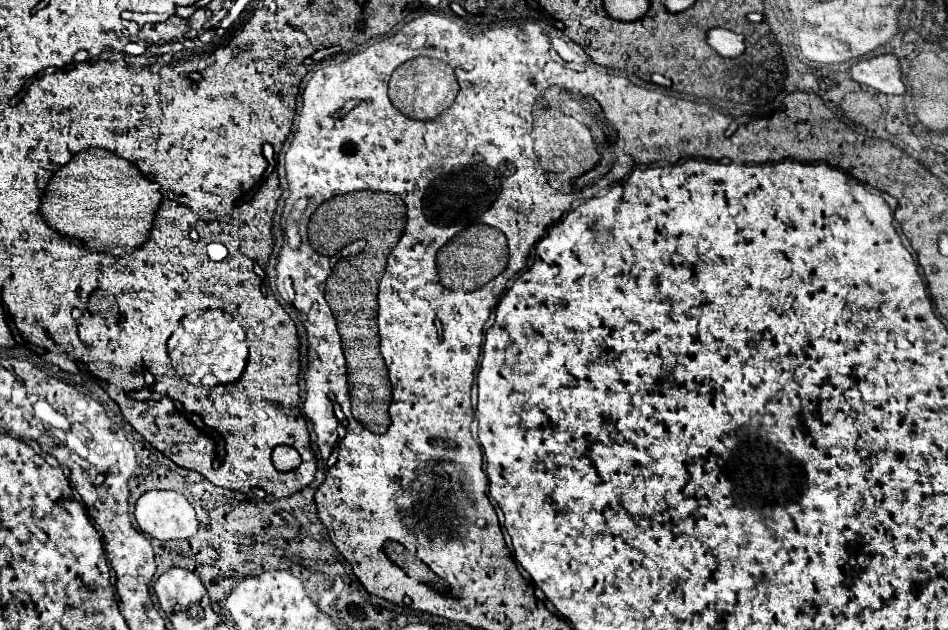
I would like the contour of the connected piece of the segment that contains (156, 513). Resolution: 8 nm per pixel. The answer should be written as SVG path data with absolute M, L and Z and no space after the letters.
M147 491L135 503L139 529L153 539L189 539L197 533L197 517L191 503L175 491Z

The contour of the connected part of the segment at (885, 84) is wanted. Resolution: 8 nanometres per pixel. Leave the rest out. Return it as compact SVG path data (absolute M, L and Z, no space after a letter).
M893 53L857 59L849 67L847 75L857 83L869 85L887 95L899 95L905 91L905 85L901 81L901 67Z

